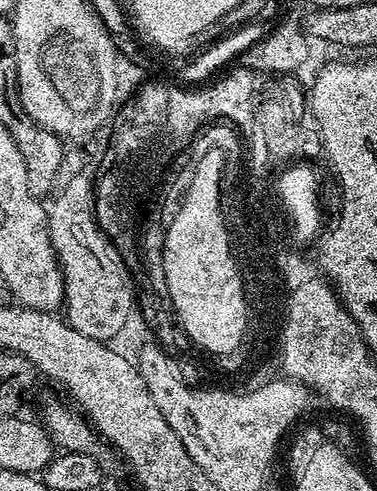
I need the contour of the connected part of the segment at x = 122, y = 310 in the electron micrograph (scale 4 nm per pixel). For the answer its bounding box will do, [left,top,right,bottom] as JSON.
[47,172,136,343]

